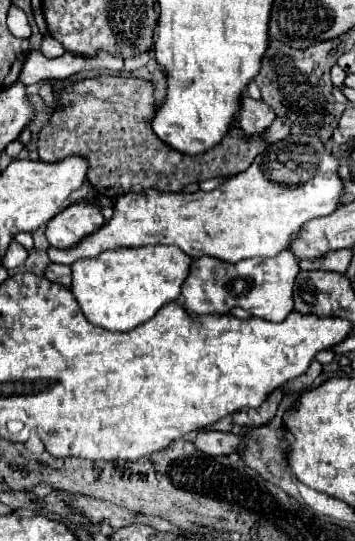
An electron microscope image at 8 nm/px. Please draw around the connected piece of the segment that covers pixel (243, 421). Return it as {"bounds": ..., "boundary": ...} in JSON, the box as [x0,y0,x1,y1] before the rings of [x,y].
{"bounds":[234,388,284,428],"boundary":[[[282,388],[280,390],[274,390],[266,398],[266,402],[264,402],[264,406],[260,410],[242,410],[240,414],[234,414],[234,426],[254,428],[254,426],[268,424],[274,418],[274,414],[276,414],[276,410],[278,410],[278,406],[282,402],[282,396],[284,396],[284,390]]]}

